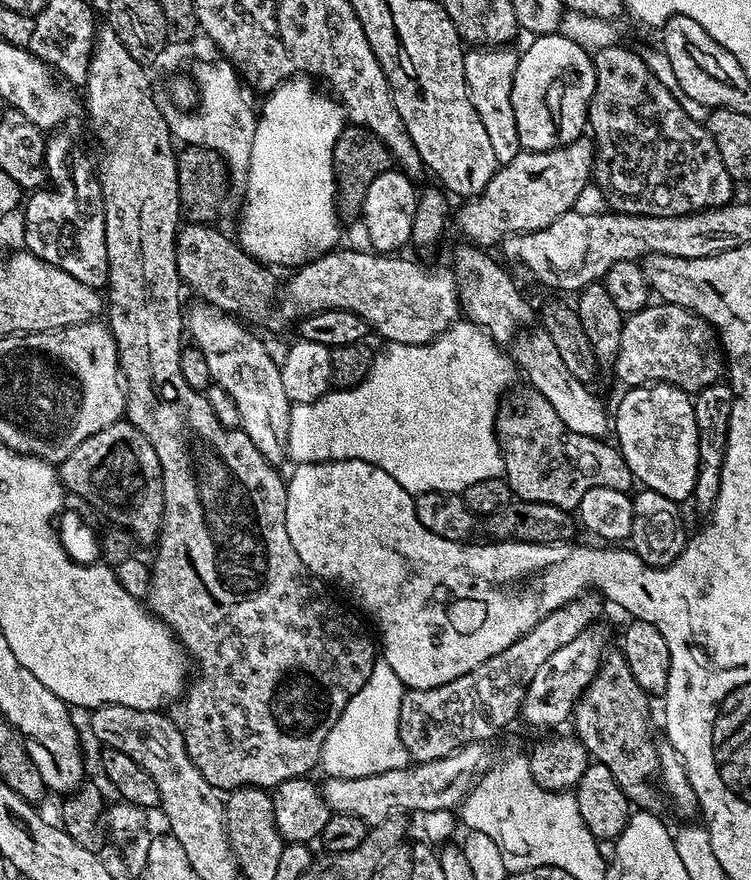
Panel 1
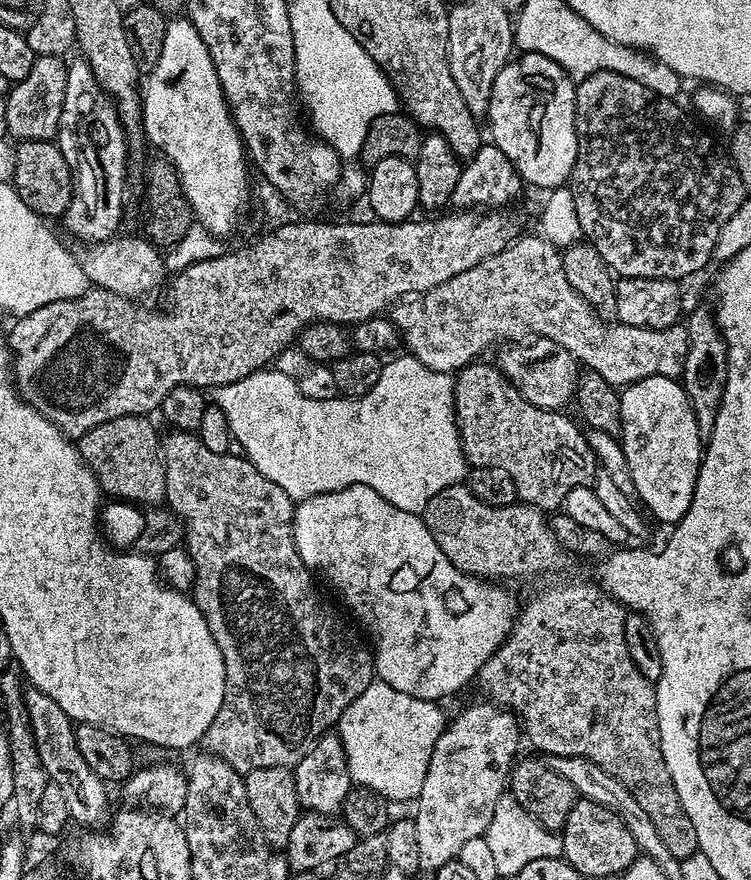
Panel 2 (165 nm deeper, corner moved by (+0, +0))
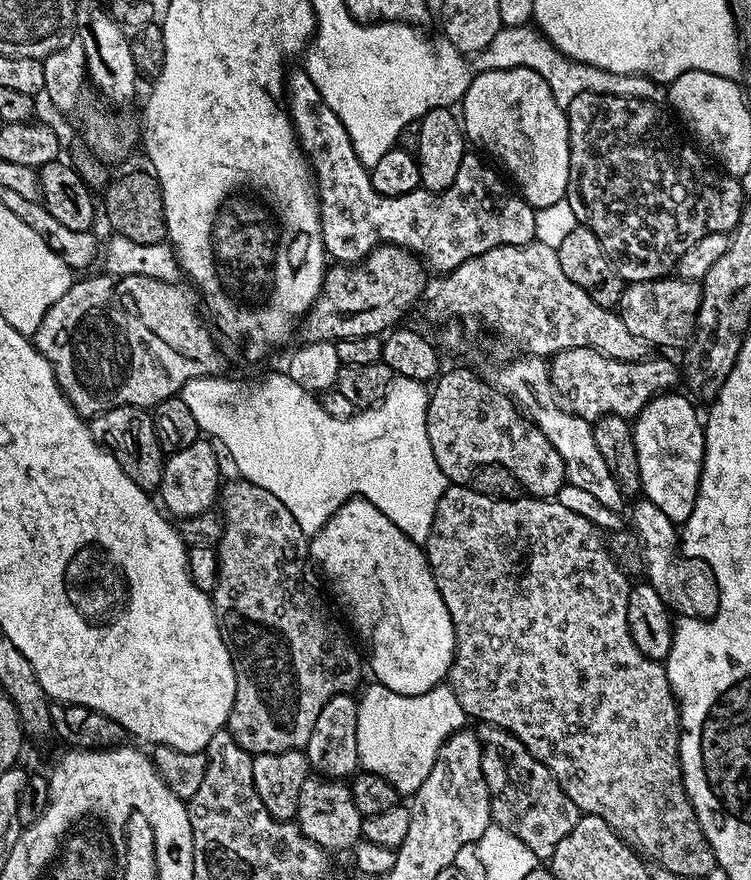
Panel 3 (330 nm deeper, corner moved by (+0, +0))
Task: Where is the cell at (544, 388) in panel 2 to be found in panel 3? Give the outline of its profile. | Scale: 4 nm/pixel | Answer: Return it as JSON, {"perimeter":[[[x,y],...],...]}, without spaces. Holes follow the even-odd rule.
{"perimeter":[[[571,348],[551,357],[548,374],[559,403],[578,418],[594,421],[603,416],[635,418],[654,399],[677,387],[678,368],[668,360],[645,358],[635,362],[603,356],[593,348]]]}

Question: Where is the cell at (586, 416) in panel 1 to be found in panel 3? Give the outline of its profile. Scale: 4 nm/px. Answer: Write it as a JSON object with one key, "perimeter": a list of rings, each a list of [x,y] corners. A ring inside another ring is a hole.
{"perimeter":[[[640,498],[633,504],[636,505],[632,508],[630,524],[644,551],[647,583],[652,584],[654,590],[658,590],[658,598],[662,598],[668,611],[677,617],[689,616],[699,620],[711,620],[720,605],[720,591],[714,578],[714,570],[710,570],[706,562],[695,560],[681,552],[677,525],[673,524],[670,518],[666,518],[666,514],[662,514],[662,510],[654,506],[654,502]]]}

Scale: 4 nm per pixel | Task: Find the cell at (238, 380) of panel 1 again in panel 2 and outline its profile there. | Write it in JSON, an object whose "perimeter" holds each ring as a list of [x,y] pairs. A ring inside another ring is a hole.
{"perimeter":[[[114,236],[89,245],[84,248],[83,254],[81,252],[78,259],[89,283],[98,288],[117,292],[120,296],[132,298],[140,298],[143,292],[152,292],[160,283],[163,285],[166,280],[166,269],[161,249],[142,236],[120,237]]]}

